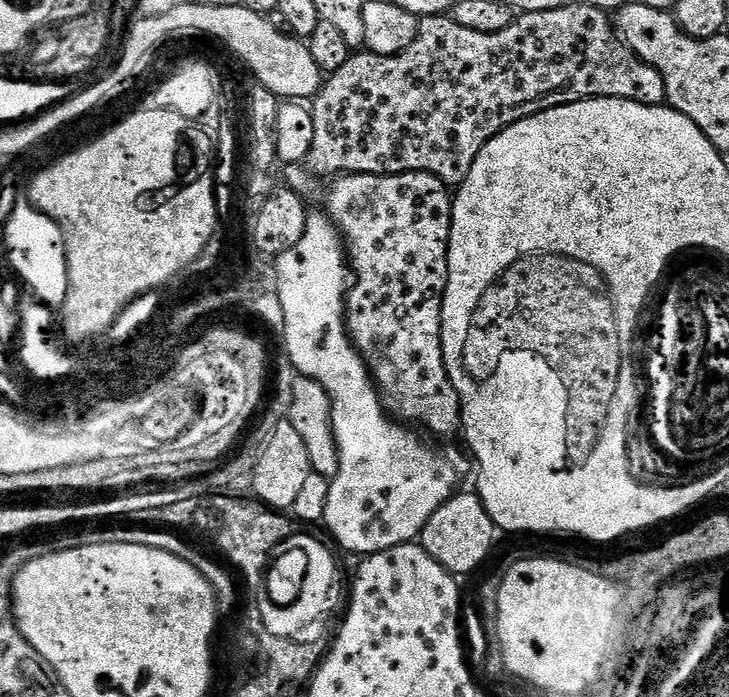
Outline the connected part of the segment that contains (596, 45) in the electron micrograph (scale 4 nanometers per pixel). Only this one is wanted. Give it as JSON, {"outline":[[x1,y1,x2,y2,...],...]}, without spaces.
{"outline":[[574,2,570,6,562,6,558,10,546,10,545,12,525,12,517,15,516,19,513,20,512,25,506,30,498,30,498,34,478,34,478,30,466,30,466,26,458,26,458,22,454,22,451,15,441,14,438,16,425,16,420,20,420,29,418,34,414,38,414,42,410,42,410,46,406,46,406,50,402,50,398,54,393,56,383,56,382,54,374,54,367,50,357,51,351,58,346,62,346,66,342,66,342,70,331,73,323,81,323,87,319,93,311,101,310,107,312,110,312,117,314,118,314,142,312,143,312,149,308,155,306,164,307,167,312,167,318,175,324,176,327,172,336,172,335,174,355,174,358,172,365,172,371,176,397,176,403,172,425,172,431,176,436,176,444,184,449,186,459,186,460,183,466,178,466,174,470,174,470,166,474,166,474,158,478,158,478,154,482,150,482,146,486,146,486,142,490,142,490,138,494,138,502,130,506,130,510,126,514,126,514,122,522,122,526,118,531,116,537,116,542,114,546,110,554,110,558,106,566,106,567,104,573,104,574,102,582,102,583,100,597,100,598,98,622,98,623,100,629,100,630,102,638,102,639,104,654,104,657,106,663,105,668,99,666,94,666,82,664,81,664,75,656,69,654,66,650,66,646,61,641,60,639,56,633,54,627,46,624,45,623,40,620,39,613,21,610,19,609,13,598,10,594,6,590,6,586,2]]}

